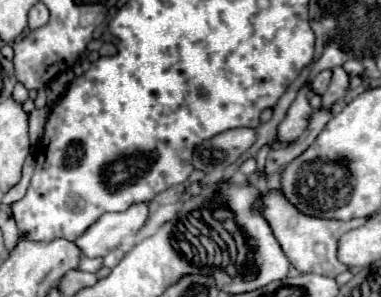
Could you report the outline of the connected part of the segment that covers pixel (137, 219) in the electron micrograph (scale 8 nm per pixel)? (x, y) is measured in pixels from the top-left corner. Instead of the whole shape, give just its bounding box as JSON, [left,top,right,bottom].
[78,202,148,258]

